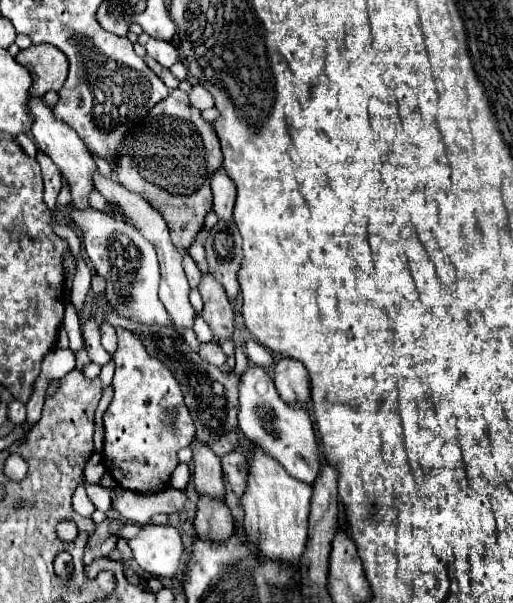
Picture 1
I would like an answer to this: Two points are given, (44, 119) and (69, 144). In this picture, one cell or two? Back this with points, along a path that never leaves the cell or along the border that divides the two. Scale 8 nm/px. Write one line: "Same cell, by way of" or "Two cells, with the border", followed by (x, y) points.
Same cell, by way of (55, 133)

